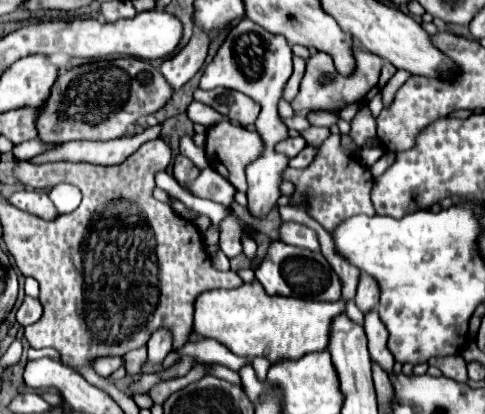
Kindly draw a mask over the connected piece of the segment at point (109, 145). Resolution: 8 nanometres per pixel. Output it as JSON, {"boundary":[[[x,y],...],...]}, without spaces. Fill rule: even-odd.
{"boundary":[[[161,125],[146,128],[142,134],[122,136],[112,142],[64,142],[62,146],[54,148],[52,152],[45,152],[29,160],[33,164],[54,162],[54,160],[72,160],[72,162],[98,162],[98,164],[118,164],[130,152],[134,152],[146,140],[158,138]]]}

